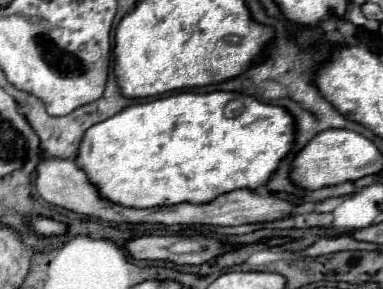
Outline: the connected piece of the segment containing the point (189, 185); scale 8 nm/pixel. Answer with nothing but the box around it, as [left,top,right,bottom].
[77,90,295,208]

